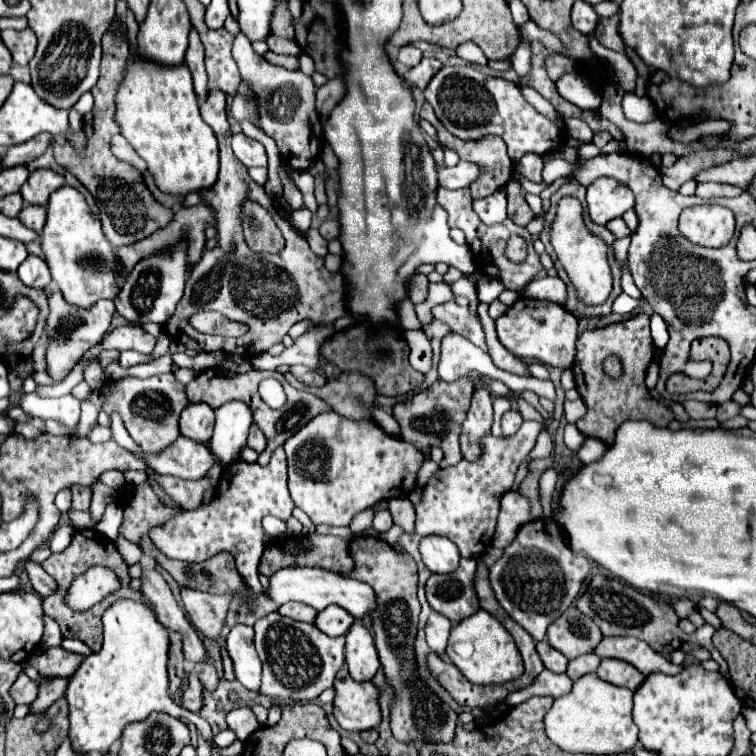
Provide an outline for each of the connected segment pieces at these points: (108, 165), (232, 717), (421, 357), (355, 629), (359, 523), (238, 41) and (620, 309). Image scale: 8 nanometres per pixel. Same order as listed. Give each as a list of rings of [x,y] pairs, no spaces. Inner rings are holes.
[[[105,33],[103,37],[103,59],[101,59],[101,75],[97,85],[91,89],[95,97],[93,111],[83,117],[83,127],[85,127],[85,137],[87,137],[87,149],[85,155],[79,155],[69,143],[65,143],[61,137],[53,139],[53,151],[55,151],[55,161],[65,167],[69,173],[73,173],[95,197],[99,209],[101,209],[101,223],[103,223],[103,233],[109,239],[113,247],[121,245],[131,245],[137,243],[151,233],[163,229],[169,225],[173,219],[173,211],[169,207],[163,207],[157,203],[157,199],[151,195],[147,185],[143,183],[143,173],[135,169],[133,165],[117,159],[111,149],[109,141],[115,133],[119,133],[119,127],[113,119],[115,113],[115,93],[117,85],[123,79],[123,65],[127,61],[127,45],[125,41],[117,41],[113,33]]]
[[[249,707],[233,709],[227,715],[227,725],[237,735],[237,739],[241,739],[241,741],[245,741],[259,727],[259,723],[257,723],[257,719]]]
[[[421,329],[405,331],[405,341],[411,347],[411,355],[409,355],[411,365],[417,371],[427,373],[431,369],[431,355],[433,353],[431,353],[431,345],[429,345],[429,339],[425,337],[425,333],[421,333]]]
[[[353,623],[347,633],[345,659],[349,673],[355,681],[371,681],[379,671],[381,663],[377,657],[377,649],[373,643],[373,635],[361,623]]]
[[[385,501],[385,503],[379,503],[379,505],[377,505],[377,507],[373,507],[373,509],[363,511],[363,513],[361,513],[361,515],[357,515],[357,517],[353,517],[353,521],[351,521],[349,529],[351,529],[353,533],[363,533],[365,529],[369,529],[369,527],[371,527],[371,523],[373,523],[373,513],[375,513],[375,509],[379,509],[379,507],[387,507],[387,501]]]
[[[239,33],[235,37],[232,46],[232,56],[237,65],[241,79],[245,79],[253,91],[259,95],[259,121],[261,129],[275,139],[285,163],[297,171],[305,171],[321,149],[321,127],[319,127],[319,115],[315,111],[315,85],[313,79],[303,75],[301,71],[289,71],[277,65],[267,63],[263,55],[257,55],[253,51],[251,41]],[[319,137],[319,145],[313,145]]]
[[[621,293],[621,295],[615,299],[615,303],[613,303],[613,313],[627,315],[627,313],[631,313],[631,311],[633,311],[633,309],[637,309],[637,307],[641,307],[641,301],[631,299],[629,295]]]

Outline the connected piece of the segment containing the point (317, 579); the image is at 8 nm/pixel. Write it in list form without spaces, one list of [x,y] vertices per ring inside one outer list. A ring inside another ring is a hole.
[[[285,567],[285,569],[275,571],[269,579],[267,597],[271,601],[275,601],[277,605],[285,605],[289,601],[299,601],[299,603],[311,605],[317,611],[323,611],[327,605],[335,603],[335,605],[347,609],[355,619],[363,619],[365,615],[369,615],[375,605],[375,593],[367,583],[349,579],[349,577],[341,577],[339,573],[331,573],[325,569],[317,569],[317,567]]]

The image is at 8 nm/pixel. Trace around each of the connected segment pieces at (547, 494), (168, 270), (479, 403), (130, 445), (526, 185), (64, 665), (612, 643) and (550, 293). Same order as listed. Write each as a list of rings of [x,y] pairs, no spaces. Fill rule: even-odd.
[[[547,469],[543,471],[541,479],[539,479],[539,487],[541,487],[541,505],[543,505],[543,515],[549,517],[553,513],[553,493],[555,493],[555,483],[557,483],[557,473],[555,469]]]
[[[177,243],[171,257],[149,257],[139,261],[133,271],[129,271],[125,287],[121,289],[121,293],[115,299],[117,311],[129,321],[129,323],[145,323],[145,321],[153,321],[157,325],[165,325],[165,321],[169,321],[169,317],[175,313],[175,305],[179,303],[183,289],[185,289],[185,281],[187,281],[187,245],[185,243]]]
[[[473,393],[471,399],[471,409],[467,411],[467,417],[461,427],[459,443],[463,457],[473,461],[481,453],[481,437],[491,431],[493,425],[493,405],[491,405],[491,395],[489,393]]]
[[[111,413],[111,429],[113,429],[113,439],[115,439],[118,445],[133,451],[133,453],[143,453],[141,447],[133,441],[126,429],[123,429],[123,423],[121,423],[121,417],[119,413]]]
[[[517,169],[514,171],[512,179],[517,179],[521,183],[522,190],[524,192],[532,193],[535,195],[540,195],[540,193],[548,187],[548,185],[544,182],[533,183],[529,181],[528,179],[523,177],[523,175],[521,175]]]
[[[51,647],[35,657],[29,657],[25,665],[35,667],[41,673],[41,677],[71,677],[75,669],[81,665],[81,661],[83,655],[69,653],[63,647]]]
[[[603,637],[593,653],[601,659],[615,657],[615,659],[627,661],[635,665],[643,675],[651,675],[655,671],[675,675],[683,669],[681,665],[673,665],[669,659],[653,651],[645,641],[637,637]]]
[[[543,277],[543,279],[531,281],[523,297],[539,299],[539,301],[553,301],[557,305],[563,305],[567,299],[567,289],[559,277]]]

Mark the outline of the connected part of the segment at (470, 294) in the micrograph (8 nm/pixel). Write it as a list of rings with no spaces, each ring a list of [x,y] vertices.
[[[463,276],[450,287],[454,293],[463,293],[470,301],[469,308],[471,313],[477,313],[478,299],[473,279]]]

